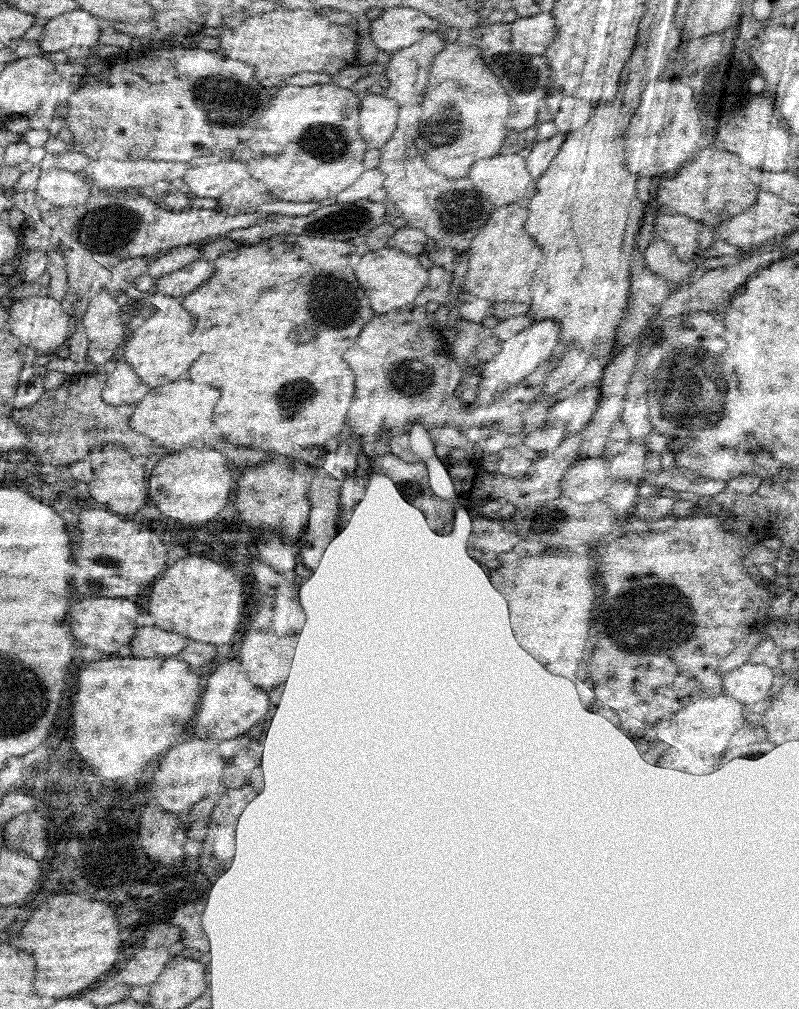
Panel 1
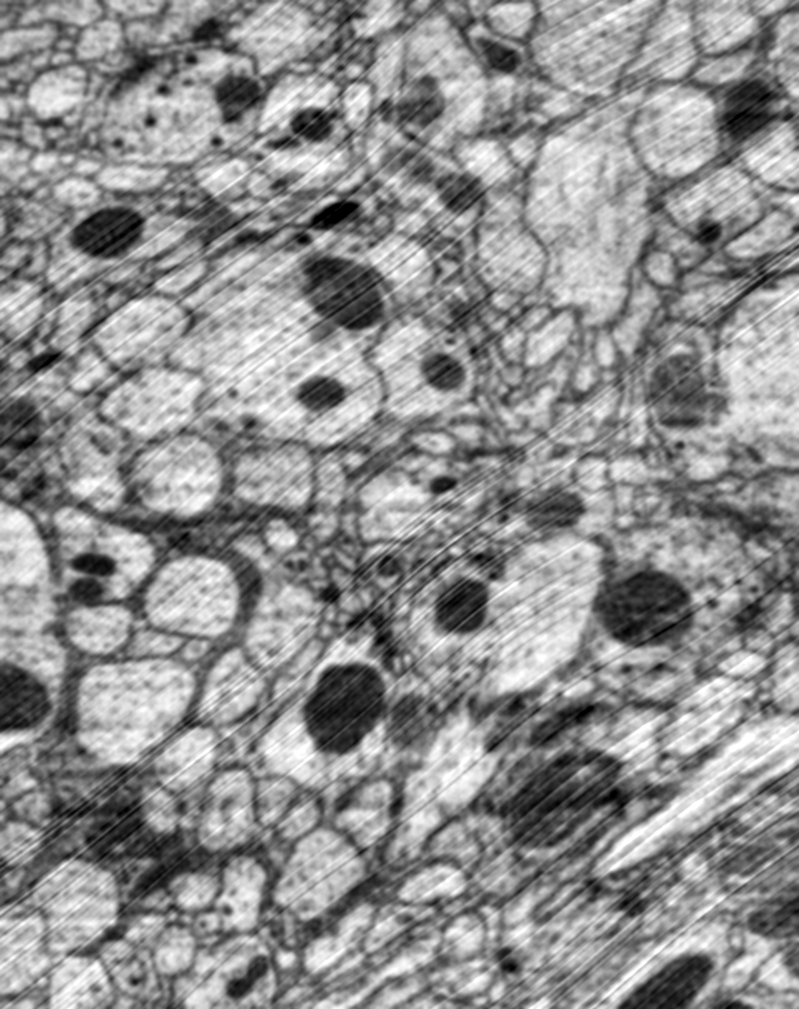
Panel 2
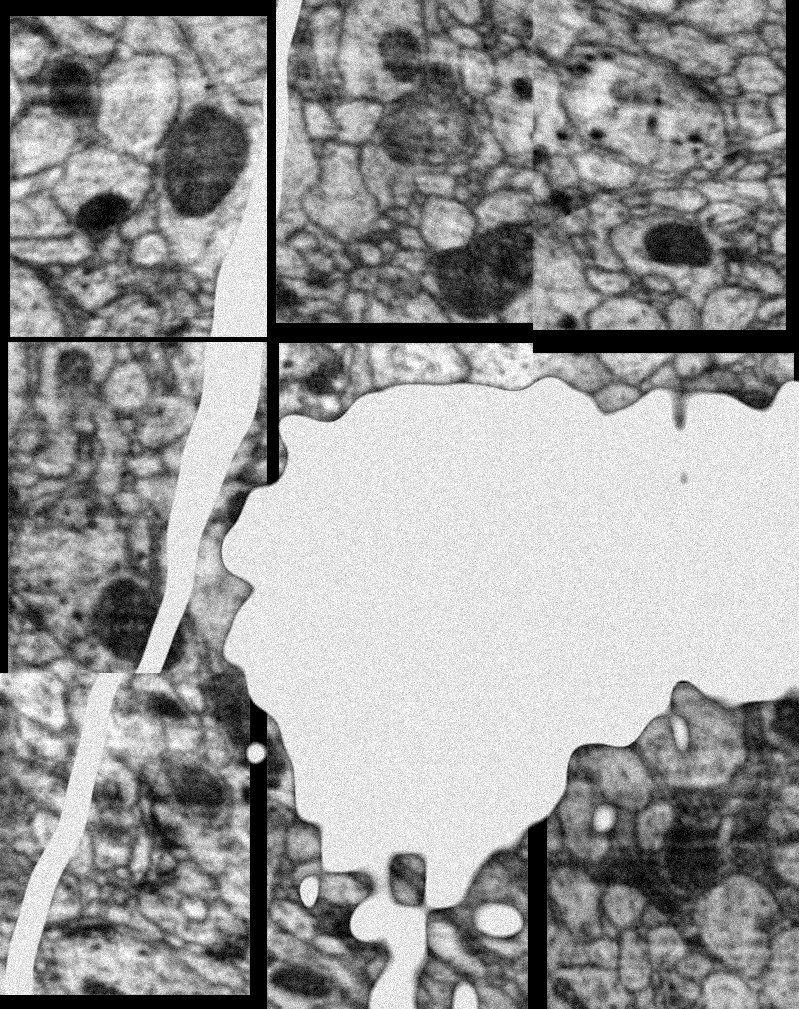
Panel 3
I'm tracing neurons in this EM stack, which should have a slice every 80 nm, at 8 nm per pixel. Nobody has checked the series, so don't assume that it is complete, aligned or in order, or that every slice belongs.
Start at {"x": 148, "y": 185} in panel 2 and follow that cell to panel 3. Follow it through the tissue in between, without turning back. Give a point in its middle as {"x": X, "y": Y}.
{"x": 689, "y": 201}

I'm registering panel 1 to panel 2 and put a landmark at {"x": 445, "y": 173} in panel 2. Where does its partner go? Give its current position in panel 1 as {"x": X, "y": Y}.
{"x": 453, "y": 189}

